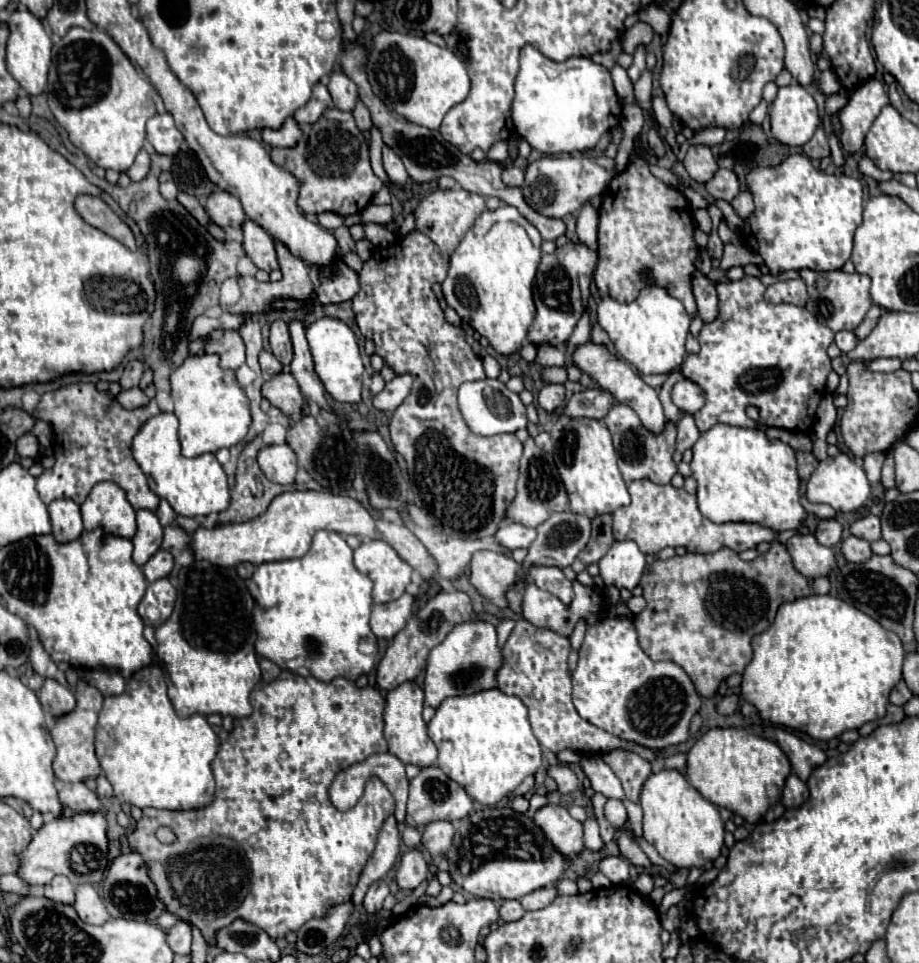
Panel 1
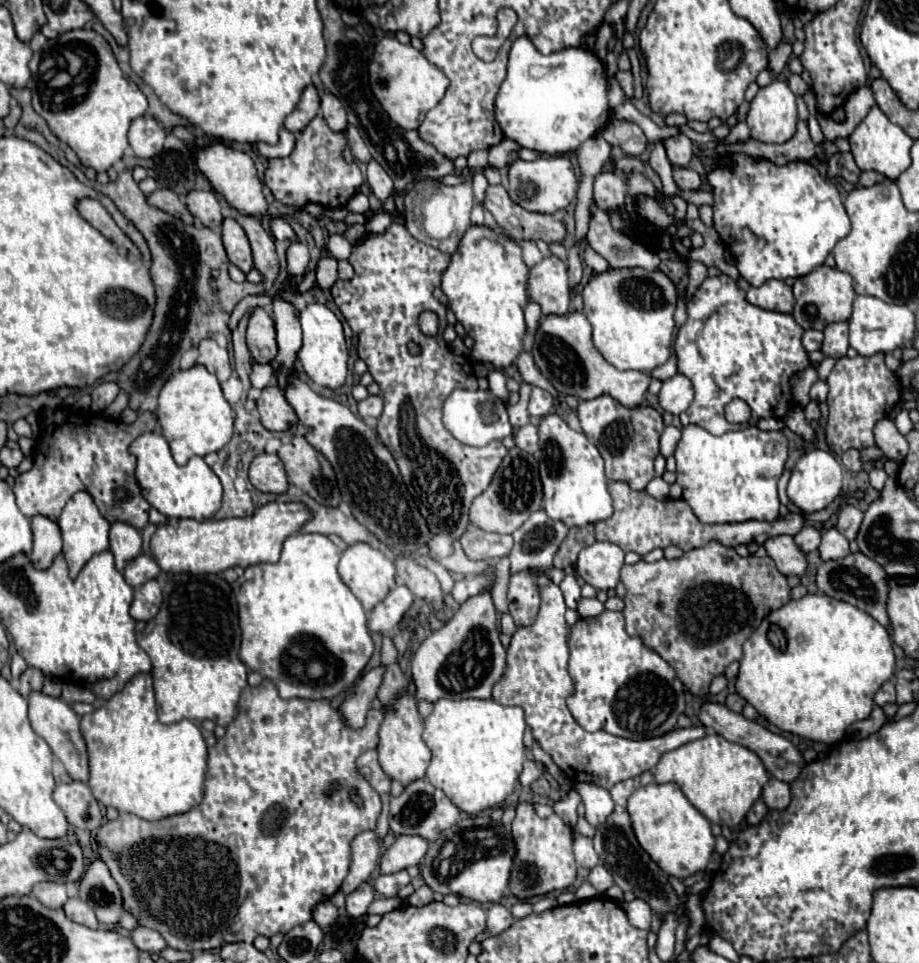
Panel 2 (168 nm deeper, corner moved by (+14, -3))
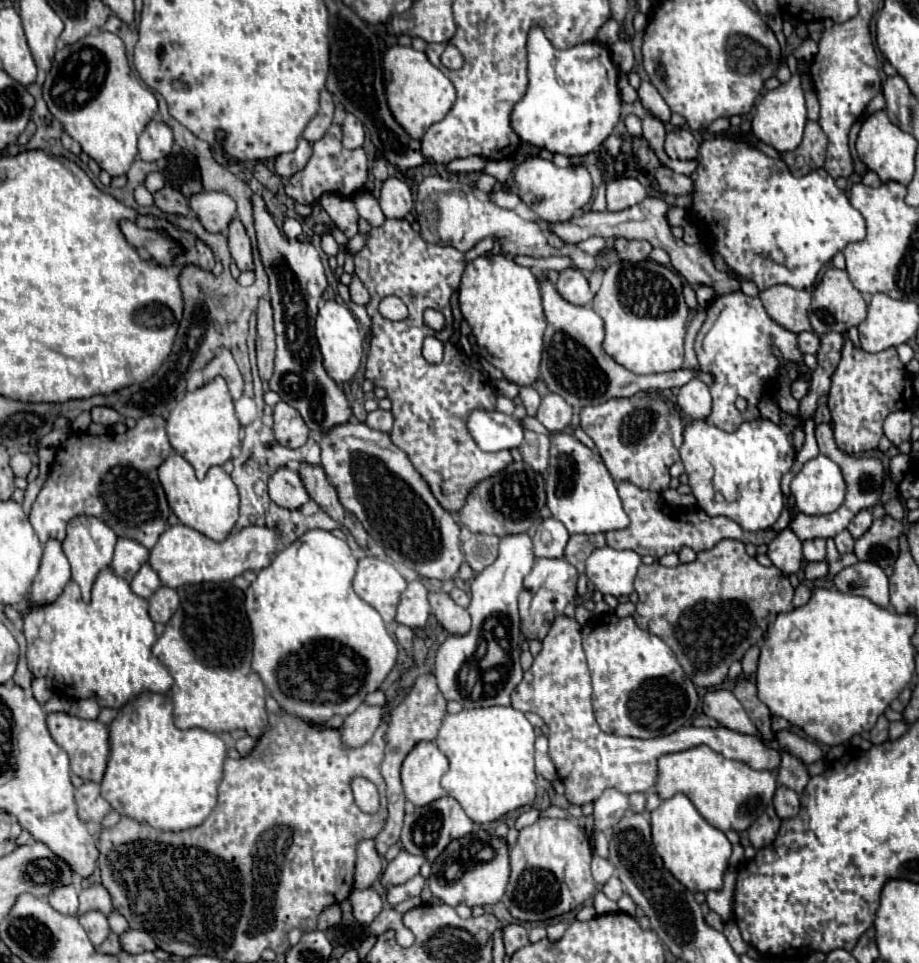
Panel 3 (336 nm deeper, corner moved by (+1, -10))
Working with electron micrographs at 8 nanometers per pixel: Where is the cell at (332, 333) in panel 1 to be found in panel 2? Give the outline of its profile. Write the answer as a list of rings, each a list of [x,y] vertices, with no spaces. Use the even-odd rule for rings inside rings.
[[[309,304],[301,314],[301,328],[303,328],[303,346],[297,352],[297,358],[305,370],[305,374],[319,386],[337,390],[345,384],[347,378],[347,346],[343,336],[343,326],[337,316],[323,304]]]

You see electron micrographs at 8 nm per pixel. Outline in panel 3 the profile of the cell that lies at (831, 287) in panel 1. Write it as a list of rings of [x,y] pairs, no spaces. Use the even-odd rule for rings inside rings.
[[[828,267],[820,279],[820,283],[814,289],[812,295],[812,305],[808,309],[810,315],[810,325],[814,329],[814,333],[828,333],[828,331],[846,331],[858,323],[862,323],[866,319],[866,301],[860,295],[860,291],[852,285],[852,281],[848,279],[848,273],[836,267]]]

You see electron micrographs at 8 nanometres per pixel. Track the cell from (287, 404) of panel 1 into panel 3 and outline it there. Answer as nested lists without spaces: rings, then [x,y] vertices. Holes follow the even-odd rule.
[[[280,401],[274,407],[274,427],[272,429],[274,429],[276,441],[290,449],[302,447],[308,439],[308,427],[304,419],[298,415],[298,411],[294,411],[294,407],[290,407],[284,401]]]

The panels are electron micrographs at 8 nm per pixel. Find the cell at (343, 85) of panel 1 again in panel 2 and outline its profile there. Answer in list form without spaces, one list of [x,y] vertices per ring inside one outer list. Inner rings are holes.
[[[331,92],[323,94],[323,98],[321,98],[321,114],[327,120],[331,130],[335,130],[335,132],[345,130],[345,126],[347,126],[345,108],[343,108],[341,100],[337,100],[337,96],[333,96]]]

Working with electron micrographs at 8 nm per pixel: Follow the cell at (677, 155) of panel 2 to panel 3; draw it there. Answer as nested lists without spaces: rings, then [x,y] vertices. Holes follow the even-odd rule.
[[[676,127],[666,133],[666,153],[676,159],[696,159],[698,155],[698,141],[686,127]]]

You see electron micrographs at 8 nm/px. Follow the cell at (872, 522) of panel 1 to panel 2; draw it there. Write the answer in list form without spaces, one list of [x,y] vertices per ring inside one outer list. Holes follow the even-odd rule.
[[[851,504],[843,506],[841,512],[839,512],[839,518],[837,518],[837,524],[835,528],[849,540],[853,542],[857,538],[857,532],[861,528],[861,520],[863,520],[863,512]]]

